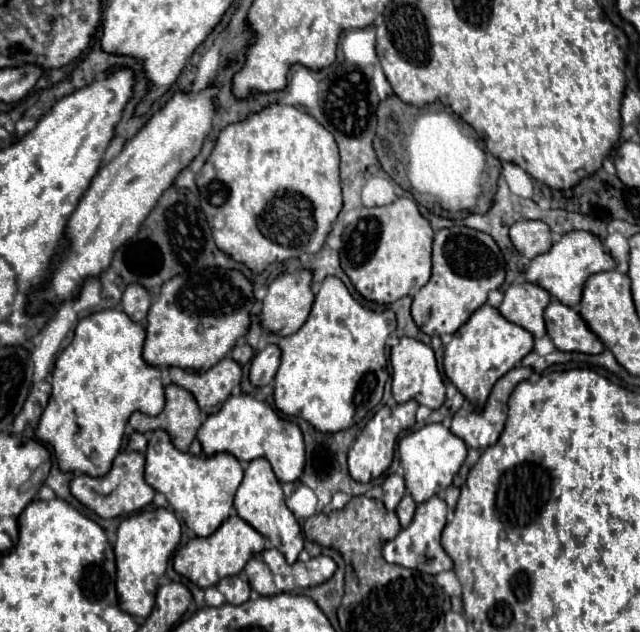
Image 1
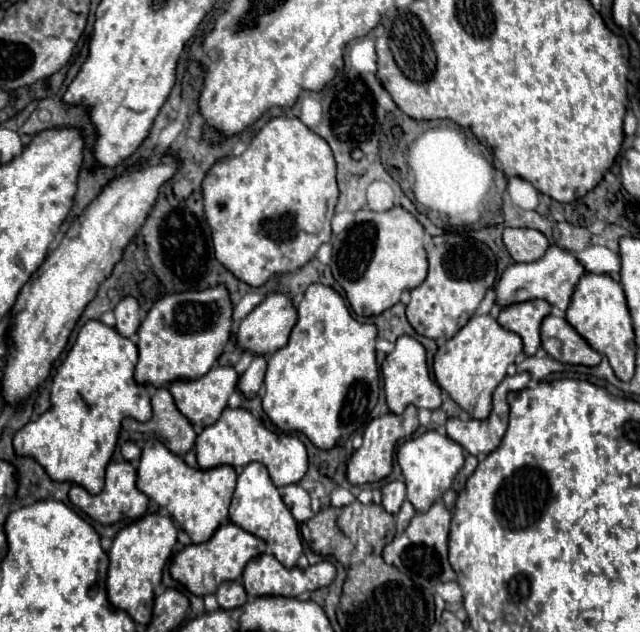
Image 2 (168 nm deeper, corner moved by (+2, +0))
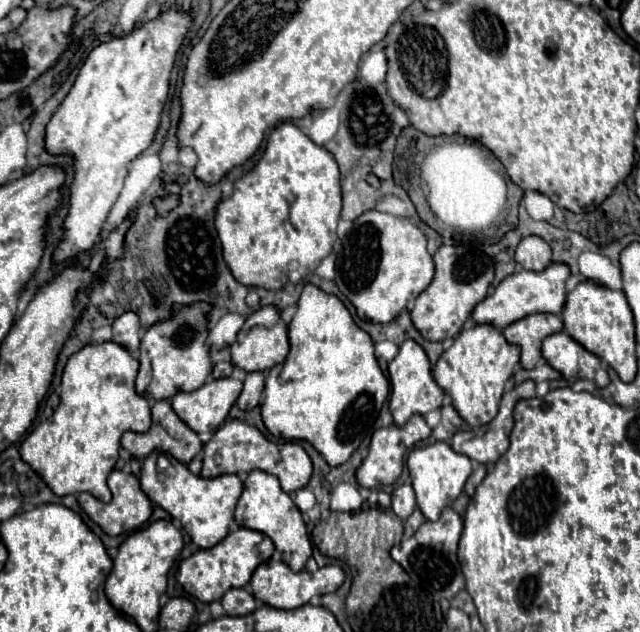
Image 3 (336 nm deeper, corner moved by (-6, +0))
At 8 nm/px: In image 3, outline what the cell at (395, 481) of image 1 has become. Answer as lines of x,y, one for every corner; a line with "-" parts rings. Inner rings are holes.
402,484
392,492
392,510
396,512
396,516
400,516
402,520
406,520
416,508
416,496
414,496
414,488
412,484

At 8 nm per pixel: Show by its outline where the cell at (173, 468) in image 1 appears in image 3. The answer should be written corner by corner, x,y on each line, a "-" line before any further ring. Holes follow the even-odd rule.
152,452
142,460
140,488
150,498
150,502
164,508
172,518
182,522
182,528
190,534
198,548
216,546
234,522
234,508
242,494
242,482
236,474
224,474
218,478
202,478
192,474
186,464
164,452

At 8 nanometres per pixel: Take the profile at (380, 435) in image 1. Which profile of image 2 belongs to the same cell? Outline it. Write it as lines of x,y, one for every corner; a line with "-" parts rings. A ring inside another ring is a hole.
406,406
404,416
400,414
384,414
374,418
366,430
364,430
364,442
358,450
354,450
354,454
348,460
348,482
350,484
370,484
370,482
378,482
382,478
386,478
392,472
392,456
394,456
394,448
398,444
398,440
408,438
414,430
418,428
418,416
416,416
416,406

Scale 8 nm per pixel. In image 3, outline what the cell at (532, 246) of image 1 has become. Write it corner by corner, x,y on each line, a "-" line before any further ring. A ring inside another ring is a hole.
528,236
524,238
518,248
516,248
516,258
514,258
524,270
534,270
540,272
550,266
552,262
552,250
550,246
538,238
538,236

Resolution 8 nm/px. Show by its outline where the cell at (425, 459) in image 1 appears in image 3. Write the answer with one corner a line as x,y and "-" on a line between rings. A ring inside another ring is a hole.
436,442
436,444
412,450
408,454
406,464
408,464
408,470
410,470
410,478
412,478
412,486
414,486
414,492
416,492
418,508
432,522
436,522
440,518
440,512
460,496
468,476
472,474
470,458
464,456
464,454
454,452
450,448
450,444
446,444
446,442

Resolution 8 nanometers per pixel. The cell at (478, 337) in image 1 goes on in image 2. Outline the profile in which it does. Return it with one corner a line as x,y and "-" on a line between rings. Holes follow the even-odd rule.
490,314
474,316
468,324
438,348
434,356
434,376
454,402
464,408
470,418
486,418
492,410
492,392
506,376
506,368
522,352
522,340
514,332
502,328

